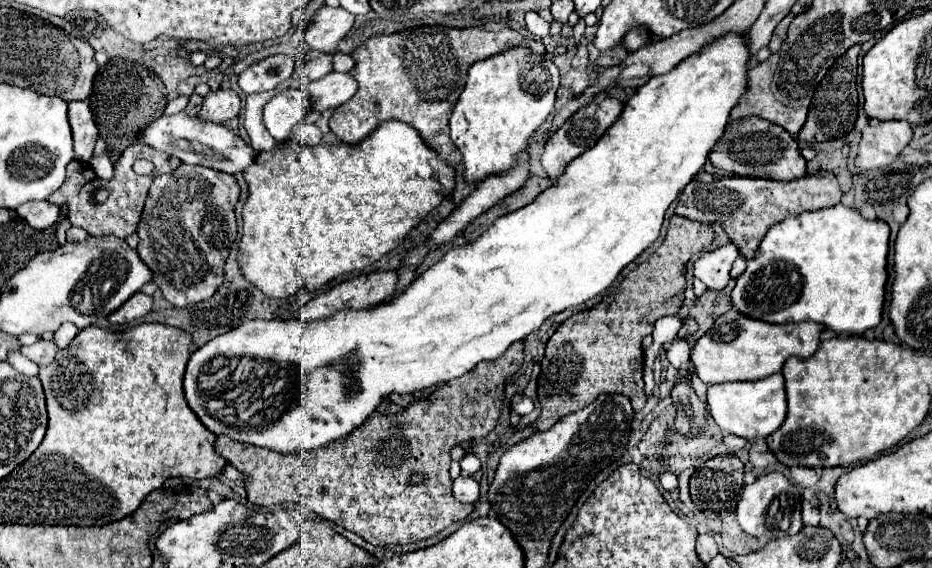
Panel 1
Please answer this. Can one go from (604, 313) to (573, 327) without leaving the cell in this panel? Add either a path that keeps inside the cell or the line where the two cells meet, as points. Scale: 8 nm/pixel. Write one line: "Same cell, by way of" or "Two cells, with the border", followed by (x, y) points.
Same cell, by way of (590, 327)

